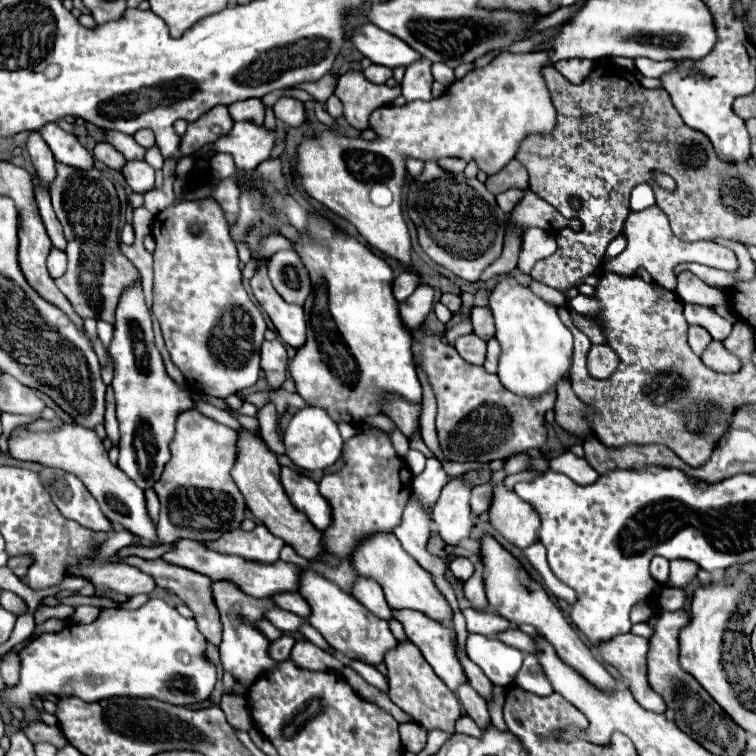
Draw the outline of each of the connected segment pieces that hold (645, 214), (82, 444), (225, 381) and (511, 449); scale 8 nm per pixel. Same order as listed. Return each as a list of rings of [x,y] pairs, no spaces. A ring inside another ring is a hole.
[[[649,206],[641,212],[633,212],[629,214],[627,222],[625,222],[625,236],[627,236],[627,248],[619,254],[609,258],[603,264],[605,272],[613,272],[619,276],[633,276],[637,266],[643,266],[655,282],[663,284],[663,288],[667,290],[675,290],[675,274],[673,274],[673,266],[683,264],[683,262],[699,262],[711,268],[717,268],[717,252],[727,252],[733,256],[733,252],[729,252],[729,248],[717,244],[717,242],[681,242],[679,238],[675,238],[675,234],[669,228],[669,220],[667,216],[659,210],[659,206]]]
[[[63,424],[55,432],[17,430],[9,436],[9,454],[17,460],[31,460],[43,466],[73,472],[85,484],[85,488],[91,492],[91,496],[97,500],[97,504],[103,508],[105,516],[113,524],[121,524],[125,530],[137,534],[141,540],[147,540],[151,544],[159,542],[157,528],[147,512],[147,500],[143,490],[133,480],[129,480],[121,468],[111,464],[103,440],[97,436],[95,430],[81,428],[75,424]]]
[[[213,198],[173,202],[157,214],[151,234],[157,242],[157,248],[153,252],[155,278],[151,310],[161,324],[161,332],[171,360],[187,378],[187,388],[193,392],[227,398],[241,392],[243,388],[253,386],[261,372],[259,348],[267,324],[259,306],[249,298],[247,290],[241,284],[237,246],[229,236],[223,208]],[[193,226],[199,226],[199,234],[191,232]]]
[[[425,336],[421,344],[413,340],[413,356],[431,380],[437,398],[437,434],[451,462],[485,464],[545,446],[545,412],[553,410],[555,396],[543,396],[543,400],[523,400],[515,396],[503,388],[497,374],[489,374],[483,366],[469,364],[453,346],[437,336]]]

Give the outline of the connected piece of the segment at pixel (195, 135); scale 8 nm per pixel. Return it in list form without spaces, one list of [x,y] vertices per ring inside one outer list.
[[[215,106],[187,126],[187,132],[181,138],[179,150],[183,156],[189,156],[195,150],[199,150],[201,146],[211,144],[217,138],[221,138],[231,128],[233,128],[233,118],[229,114],[229,108],[227,106]]]

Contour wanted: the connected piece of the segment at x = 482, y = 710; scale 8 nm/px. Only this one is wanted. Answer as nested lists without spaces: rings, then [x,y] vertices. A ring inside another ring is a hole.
[[[465,684],[463,688],[459,688],[457,698],[465,710],[467,716],[471,716],[475,720],[475,724],[485,730],[491,726],[491,718],[489,718],[489,710],[487,710],[487,702],[481,700],[481,696],[477,692],[473,692],[473,688],[469,684]]]

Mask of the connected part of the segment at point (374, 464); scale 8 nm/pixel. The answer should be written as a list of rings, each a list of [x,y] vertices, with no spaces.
[[[359,432],[343,444],[345,466],[335,474],[325,474],[319,482],[321,494],[333,504],[333,524],[323,532],[323,552],[339,560],[337,566],[321,564],[319,560],[309,560],[313,572],[325,580],[339,586],[343,592],[351,594],[357,580],[355,568],[351,568],[353,552],[363,540],[379,532],[393,532],[401,524],[401,516],[407,504],[409,494],[413,492],[411,480],[413,474],[405,460],[401,460],[389,436],[385,432]]]

